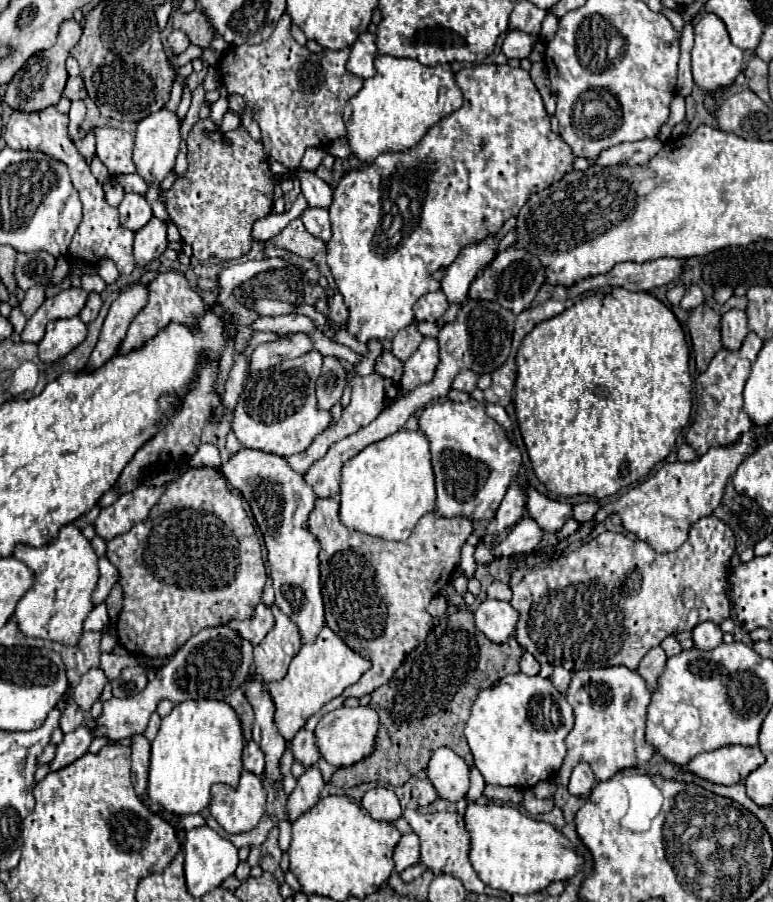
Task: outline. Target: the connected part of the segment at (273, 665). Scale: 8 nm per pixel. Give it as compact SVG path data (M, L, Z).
M275 604L270 609L276 618L276 626L258 646L254 646L252 678L264 684L280 680L286 674L290 660L300 648L296 624L286 614L282 614Z

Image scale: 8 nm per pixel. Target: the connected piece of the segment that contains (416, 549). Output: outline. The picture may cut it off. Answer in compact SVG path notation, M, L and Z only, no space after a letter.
M324 498L316 500L314 510L308 514L308 530L320 542L320 584L326 610L326 626L340 636L354 652L370 660L368 672L342 692L342 698L360 698L372 694L382 684L388 684L394 672L400 668L404 656L414 650L422 640L426 640L432 628L432 616L428 614L430 600L440 592L444 584L452 578L458 562L460 550L466 538L472 534L472 522L466 518L442 518L430 512L418 520L412 534L404 542L390 542L376 536L366 536L362 532L346 528L338 520L338 500Z

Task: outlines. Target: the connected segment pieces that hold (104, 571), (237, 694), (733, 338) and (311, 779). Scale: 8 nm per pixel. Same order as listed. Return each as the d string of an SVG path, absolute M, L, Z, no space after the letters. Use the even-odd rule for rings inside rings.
M106 556L100 558L98 570L100 570L100 578L98 578L96 590L94 590L94 594L92 594L92 604L94 604L94 606L102 604L102 602L106 600L106 596L110 594L112 586L118 582L118 570L110 564L110 560L106 560Z
M234 690L228 698L226 698L226 702L234 708L234 712L238 714L238 718L240 718L240 724L242 724L242 734L244 734L244 740L248 742L248 740L252 740L252 724L254 724L254 710L252 710L252 706L250 706L250 702L248 702L248 698L244 696L244 692L242 690Z
M728 310L722 314L722 344L726 350L738 350L748 334L746 314L742 310Z
M310 766L306 770L306 774L298 778L296 788L286 798L288 820L294 822L298 816L302 816L304 812L308 812L320 800L322 788L324 788L324 780L320 776L320 770L314 768L314 766Z

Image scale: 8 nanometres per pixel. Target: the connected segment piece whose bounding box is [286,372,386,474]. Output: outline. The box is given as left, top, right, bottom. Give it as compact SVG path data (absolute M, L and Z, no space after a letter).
M374 372L370 376L358 376L356 374L354 380L352 380L352 398L350 398L350 404L348 404L348 408L344 408L342 418L338 420L338 424L332 426L332 428L326 428L326 432L322 432L322 436L318 436L318 440L314 440L314 444L306 452L288 456L286 460L288 460L290 468L294 472L298 472L298 474L306 472L306 468L310 468L310 464L314 464L314 460L318 460L318 458L322 458L326 454L326 450L330 448L330 444L334 444L334 442L338 442L338 440L342 440L342 438L358 432L364 426L368 426L384 410L384 400L386 400L386 394L384 394L384 378L378 372Z

